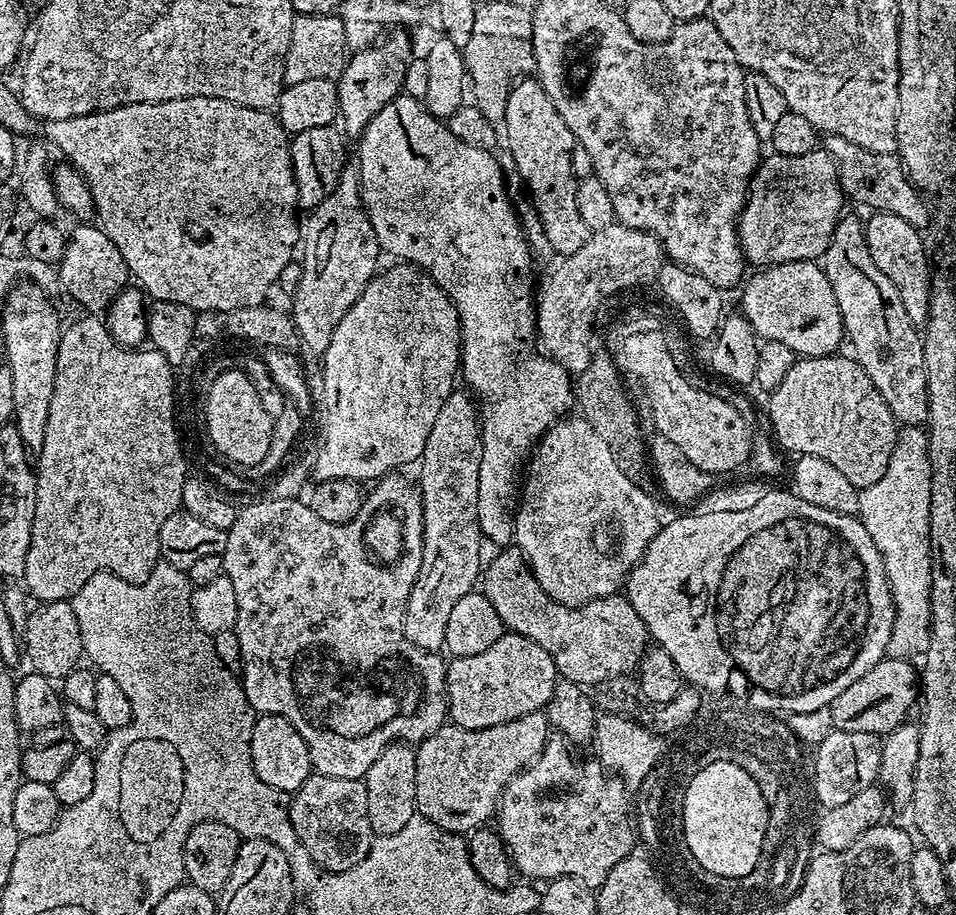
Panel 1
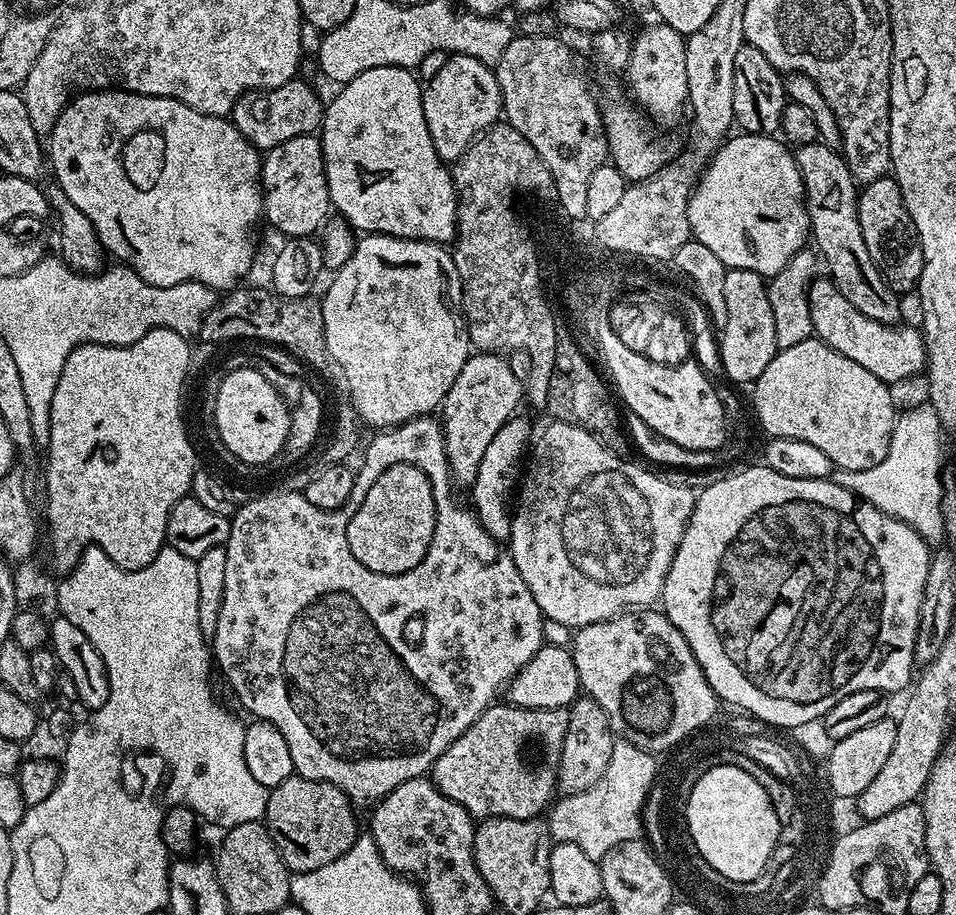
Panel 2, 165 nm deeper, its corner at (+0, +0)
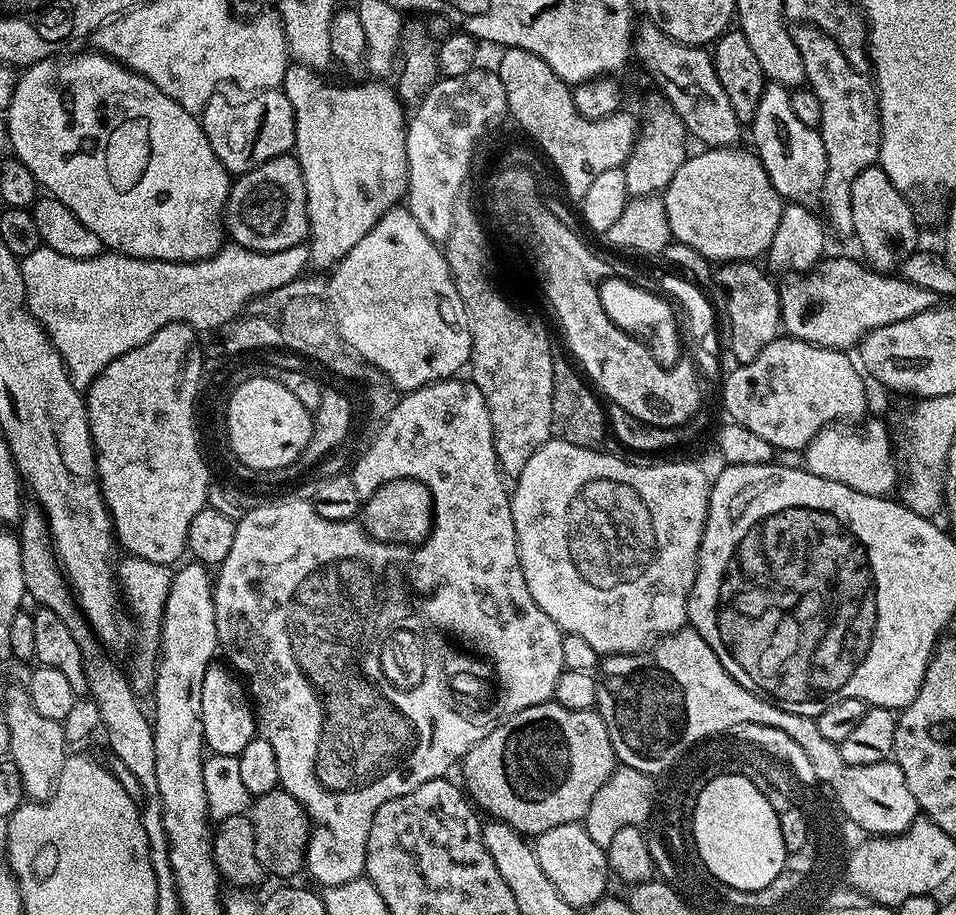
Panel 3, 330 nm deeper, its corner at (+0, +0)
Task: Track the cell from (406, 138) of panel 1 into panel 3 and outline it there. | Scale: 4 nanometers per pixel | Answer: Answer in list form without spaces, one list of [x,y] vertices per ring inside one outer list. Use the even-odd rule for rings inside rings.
[[[297,62],[289,63],[286,74],[284,75],[284,83],[282,90],[286,94],[286,98],[290,98],[290,106],[294,106],[294,118],[296,119],[296,146],[294,155],[300,169],[302,170],[302,178],[306,182],[306,206],[308,207],[308,231],[310,233],[310,260],[313,265],[317,264],[325,270],[331,269],[340,263],[345,254],[350,250],[354,250],[354,246],[358,246],[358,242],[362,242],[362,238],[366,238],[369,230],[380,221],[380,219],[391,210],[397,207],[405,199],[408,190],[408,163],[406,162],[406,115],[400,107],[401,101],[398,99],[397,93],[391,87],[388,88],[384,84],[352,84],[349,88],[324,88],[323,75],[319,71]]]

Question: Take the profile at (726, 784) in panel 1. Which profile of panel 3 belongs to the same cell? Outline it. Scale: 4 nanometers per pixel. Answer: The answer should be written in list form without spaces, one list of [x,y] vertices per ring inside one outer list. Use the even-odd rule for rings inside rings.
[[[751,775],[716,776],[696,794],[692,837],[700,864],[734,890],[758,892],[770,886],[790,853],[779,830],[778,814]]]

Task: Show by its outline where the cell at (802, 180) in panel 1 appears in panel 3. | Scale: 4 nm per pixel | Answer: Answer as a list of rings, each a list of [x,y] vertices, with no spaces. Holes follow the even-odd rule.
[[[740,146],[700,150],[697,156],[689,155],[662,193],[666,206],[666,218],[670,222],[673,241],[685,244],[712,262],[751,260],[763,257],[774,232],[778,230],[778,218],[782,218],[785,201],[774,190],[760,157],[755,151],[743,152]]]

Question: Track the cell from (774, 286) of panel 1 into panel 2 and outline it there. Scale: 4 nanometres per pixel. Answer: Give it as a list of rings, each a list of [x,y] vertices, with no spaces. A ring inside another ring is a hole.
[[[828,278],[813,280],[808,297],[815,339],[838,350],[838,354],[846,354],[846,358],[870,370],[870,374],[874,374],[874,378],[878,378],[883,384],[897,386],[903,380],[925,371],[924,338],[919,327],[900,328],[896,324],[884,324],[880,320],[866,318],[862,310],[854,310],[854,306],[846,302],[838,286]]]

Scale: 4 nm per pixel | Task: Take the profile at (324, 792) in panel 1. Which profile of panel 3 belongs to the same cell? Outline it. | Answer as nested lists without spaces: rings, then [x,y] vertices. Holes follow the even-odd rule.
[[[278,786],[251,801],[250,817],[254,830],[254,854],[263,871],[269,877],[292,876],[296,871],[301,871],[310,835],[310,821],[302,805]]]

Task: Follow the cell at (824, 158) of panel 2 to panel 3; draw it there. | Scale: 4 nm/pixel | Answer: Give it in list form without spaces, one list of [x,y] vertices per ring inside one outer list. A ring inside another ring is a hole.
[[[765,83],[762,102],[758,102],[758,114],[754,114],[750,131],[756,143],[754,151],[780,199],[793,204],[815,205],[815,200],[817,203],[821,199],[828,169],[826,146],[822,146],[817,129],[806,126],[806,122],[798,122],[792,92],[780,84]]]

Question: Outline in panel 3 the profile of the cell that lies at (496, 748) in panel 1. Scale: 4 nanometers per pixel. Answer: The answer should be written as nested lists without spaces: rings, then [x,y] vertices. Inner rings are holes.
[[[549,702],[530,706],[490,730],[478,746],[465,754],[462,784],[481,813],[489,812],[492,820],[509,824],[525,838],[535,838],[546,830],[554,830],[554,826],[583,821],[594,796],[602,790],[603,784],[617,767],[616,751],[610,742],[610,734],[606,734],[606,722],[602,722],[599,712],[592,708],[570,710],[561,704]]]

